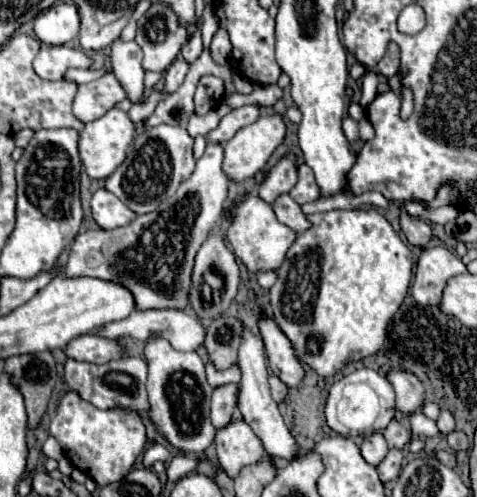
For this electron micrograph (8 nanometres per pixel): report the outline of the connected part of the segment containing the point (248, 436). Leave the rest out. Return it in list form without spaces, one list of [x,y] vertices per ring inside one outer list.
[[[234,420],[226,428],[220,428],[216,432],[214,444],[218,450],[220,466],[230,478],[236,478],[244,466],[258,464],[264,458],[270,458],[274,464],[274,458],[264,450],[262,440],[244,420]]]

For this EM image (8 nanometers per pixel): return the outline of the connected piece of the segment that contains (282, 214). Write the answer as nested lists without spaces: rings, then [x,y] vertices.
[[[282,194],[274,204],[272,204],[278,220],[286,226],[290,226],[294,232],[304,232],[306,228],[310,228],[310,220],[306,218],[306,214],[302,212],[302,208],[288,196]]]

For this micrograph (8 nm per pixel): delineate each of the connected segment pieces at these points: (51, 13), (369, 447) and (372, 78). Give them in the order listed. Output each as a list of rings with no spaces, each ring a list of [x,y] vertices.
[[[70,2],[54,4],[34,20],[34,34],[40,38],[42,44],[48,46],[60,46],[74,40],[78,36],[78,30],[78,8]]]
[[[382,432],[366,436],[364,442],[362,442],[362,446],[360,446],[360,452],[362,452],[362,456],[364,456],[364,460],[368,464],[378,466],[384,460],[384,456],[388,454],[388,444],[386,444]]]
[[[368,70],[362,78],[362,98],[360,106],[366,110],[366,106],[376,98],[376,86],[378,86],[378,74],[374,70]]]

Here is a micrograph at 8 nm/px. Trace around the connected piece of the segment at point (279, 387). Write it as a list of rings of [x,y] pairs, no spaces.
[[[270,376],[270,388],[272,388],[272,396],[274,396],[274,400],[280,404],[284,398],[286,398],[286,392],[288,392],[288,386],[280,380],[280,378],[276,378],[276,376]]]

